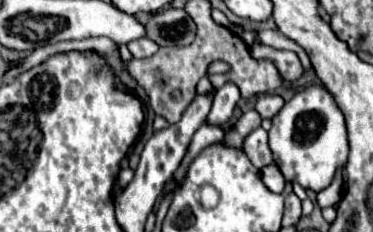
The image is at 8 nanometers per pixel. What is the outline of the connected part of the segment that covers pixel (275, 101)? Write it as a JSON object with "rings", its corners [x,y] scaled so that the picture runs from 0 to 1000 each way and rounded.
{"rings":[[[708,405],[708,414],[697,414],[692,440],[686,440],[686,483],[697,491],[697,509],[729,509],[756,457],[761,457],[761,431],[756,431],[751,414]]]}

